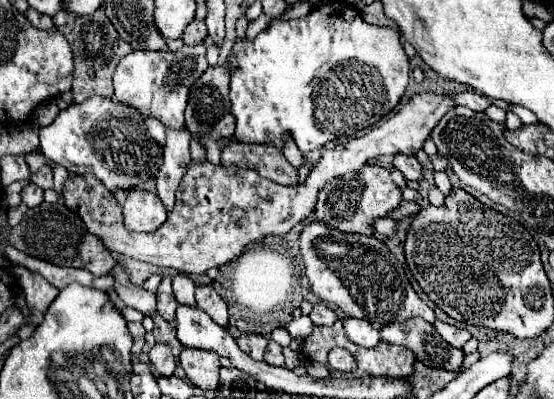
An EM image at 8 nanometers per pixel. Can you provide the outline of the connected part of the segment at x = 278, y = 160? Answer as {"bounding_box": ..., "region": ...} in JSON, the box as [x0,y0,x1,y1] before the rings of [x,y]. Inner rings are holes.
{"bounding_box":[221,142,297,184],"region":[[[231,142],[221,150],[223,166],[239,166],[251,168],[259,176],[273,180],[277,184],[297,184],[297,168],[291,166],[283,152],[271,144],[247,144],[247,142]]]}

